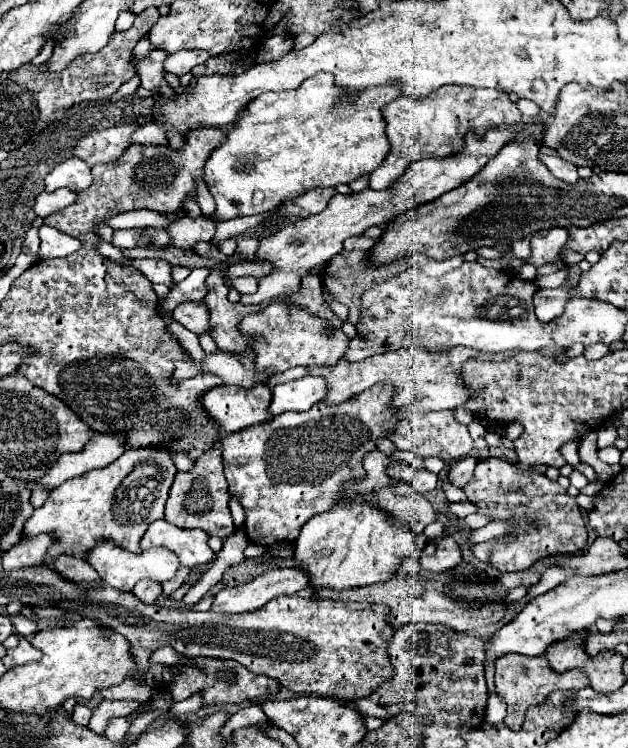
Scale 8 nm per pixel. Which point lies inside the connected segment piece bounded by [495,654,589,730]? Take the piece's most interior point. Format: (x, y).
(523, 680)

